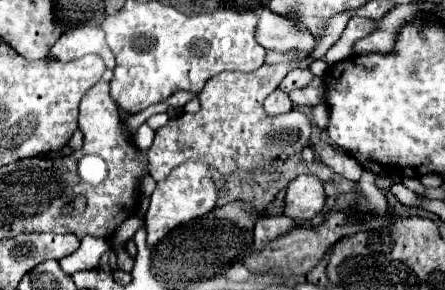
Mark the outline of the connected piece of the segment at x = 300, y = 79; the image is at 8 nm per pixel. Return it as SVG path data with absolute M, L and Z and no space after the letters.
M292 70L284 78L284 82L280 84L280 90L290 92L290 90L296 90L296 88L306 88L306 86L310 86L312 80L314 80L314 74L310 70Z

